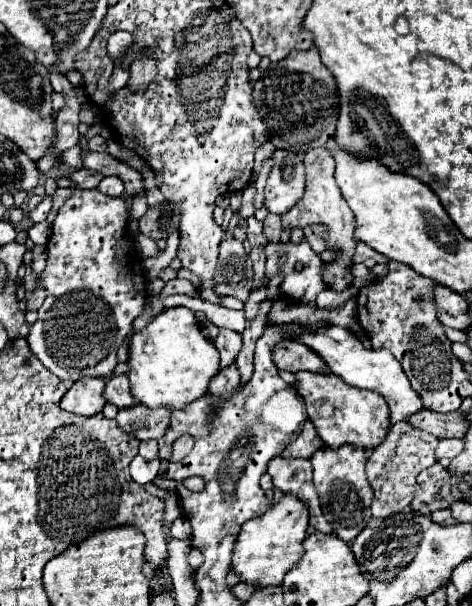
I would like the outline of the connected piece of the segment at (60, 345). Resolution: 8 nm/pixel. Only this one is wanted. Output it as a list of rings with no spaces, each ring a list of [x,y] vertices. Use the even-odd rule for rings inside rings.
[[[76,189],[72,193],[72,197],[60,207],[60,211],[56,215],[56,221],[52,225],[52,235],[50,235],[50,241],[48,241],[46,269],[40,273],[40,283],[46,289],[46,299],[44,299],[42,307],[38,309],[38,321],[30,327],[30,333],[28,333],[26,339],[28,339],[30,351],[40,359],[40,363],[48,371],[52,371],[56,377],[60,377],[62,381],[78,381],[78,379],[82,379],[86,375],[90,375],[90,377],[110,377],[114,367],[118,365],[118,357],[116,357],[118,347],[122,345],[124,337],[128,333],[132,333],[134,319],[140,317],[142,311],[144,311],[144,305],[146,305],[146,283],[142,279],[142,257],[136,251],[134,239],[128,235],[126,221],[128,221],[128,203],[126,203],[126,199],[124,197],[106,197],[98,189],[88,189],[88,191]]]

